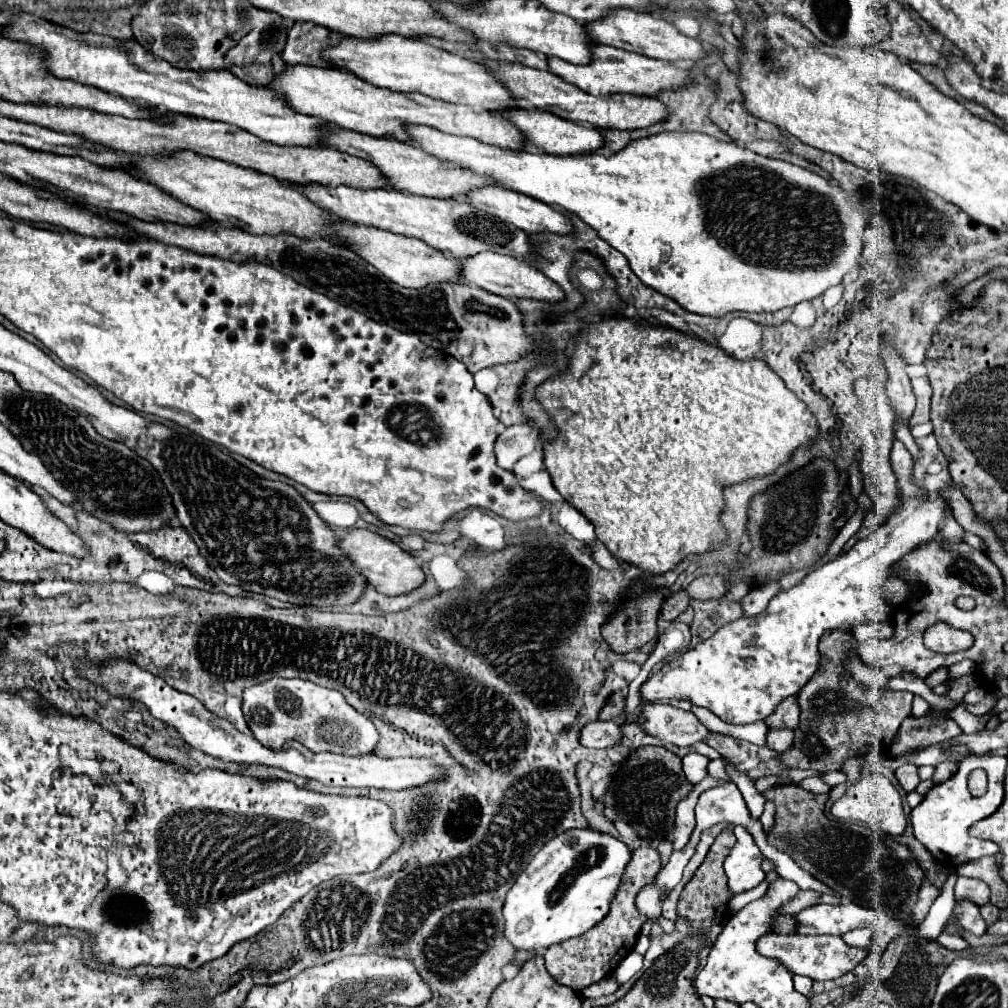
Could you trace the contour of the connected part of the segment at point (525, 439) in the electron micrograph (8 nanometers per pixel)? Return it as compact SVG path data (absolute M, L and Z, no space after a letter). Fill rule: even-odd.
M511 425L507 427L495 441L497 465L503 469L513 469L513 465L527 453L531 453L539 445L539 433L527 425Z

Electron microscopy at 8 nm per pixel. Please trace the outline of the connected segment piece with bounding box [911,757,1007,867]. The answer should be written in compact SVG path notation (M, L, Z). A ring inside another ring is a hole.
M965 757L959 763L957 773L951 779L935 785L923 797L923 801L911 811L911 825L913 825L913 833L915 833L917 841L923 843L927 847L927 851L941 865L959 867L959 865L963 865L967 861L975 861L975 859L981 859L985 855L995 855L999 851L999 847L995 843L991 843L991 841L969 837L967 829L975 821L993 815L997 811L997 807L1001 805L1001 801L1003 801L1005 765L1007 765L1005 757ZM973 769L985 769L985 773L989 777L989 789L981 797L973 797L969 793L969 787L967 787L967 777L969 777L969 773Z

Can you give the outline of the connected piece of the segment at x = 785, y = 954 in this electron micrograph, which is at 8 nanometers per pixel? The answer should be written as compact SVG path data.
M767 933L757 941L757 951L763 957L771 957L777 959L779 963L783 963L791 973L799 973L799 975L807 975L811 979L837 979L845 973L849 973L857 963L861 963L861 959L867 955L867 951L863 949L855 949L849 947L841 937L833 937L833 935L823 935L823 937L794 937L794 935L781 935L777 933Z

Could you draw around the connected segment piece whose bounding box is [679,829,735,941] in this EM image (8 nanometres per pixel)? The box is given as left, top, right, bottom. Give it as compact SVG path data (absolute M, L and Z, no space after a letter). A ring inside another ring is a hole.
M723 829L719 833L717 841L713 843L713 847L709 849L705 861L697 869L695 877L685 885L685 889L681 893L681 899L679 899L679 915L689 919L695 927L703 929L709 941L715 941L717 933L723 929L723 921L729 919L727 901L731 899L731 895L727 895L727 875L723 871L723 859L729 855L733 845L735 845L733 829Z

